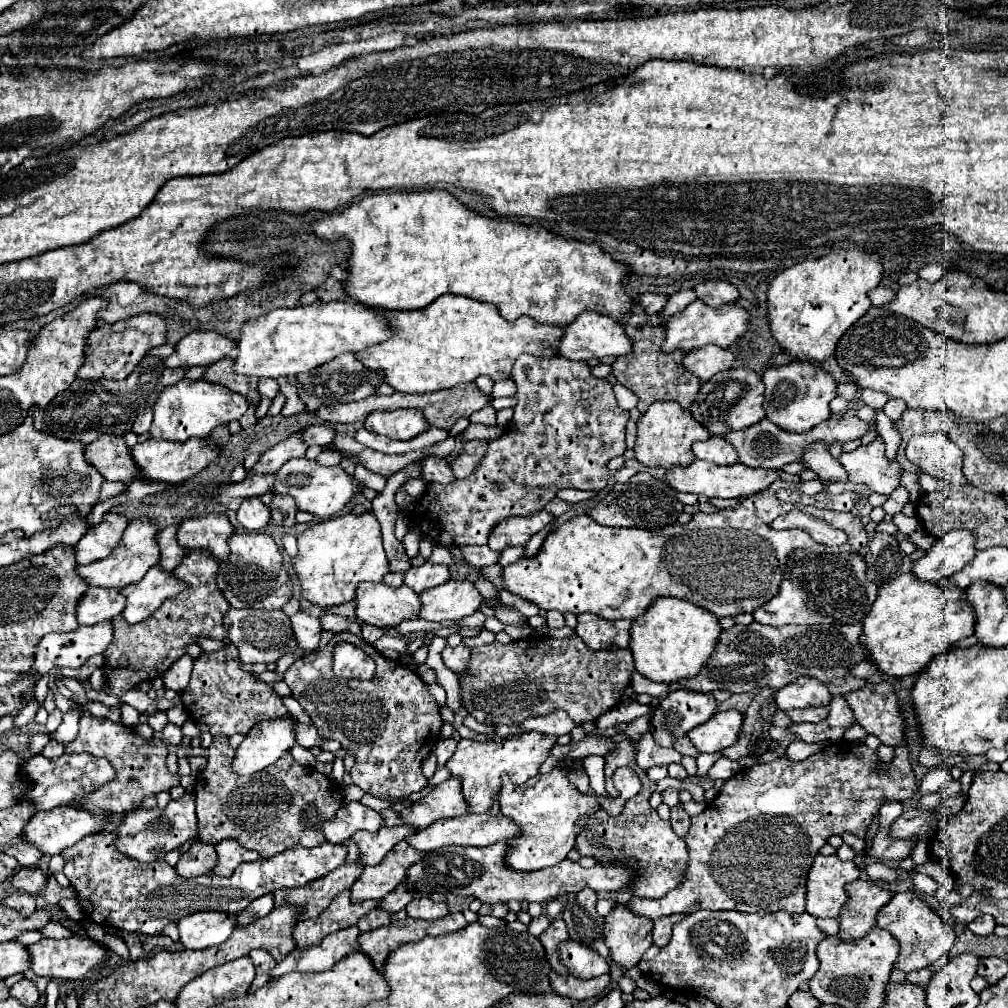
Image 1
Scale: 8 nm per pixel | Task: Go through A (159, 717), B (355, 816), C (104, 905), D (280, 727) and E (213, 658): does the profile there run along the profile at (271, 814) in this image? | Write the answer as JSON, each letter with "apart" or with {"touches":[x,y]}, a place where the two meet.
{"A":"apart","B":{"touches":[335,814]},"C":{"touches":[294,847]},"D":{"touches":[254,772]},"E":{"touches":[222,734]}}

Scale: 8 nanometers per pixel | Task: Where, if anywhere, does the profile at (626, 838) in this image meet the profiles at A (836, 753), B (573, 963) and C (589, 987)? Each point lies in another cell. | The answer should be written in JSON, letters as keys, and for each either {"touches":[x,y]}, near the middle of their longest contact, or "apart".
{"A":{"touches":[678,884]},"B":"apart","C":"apart"}

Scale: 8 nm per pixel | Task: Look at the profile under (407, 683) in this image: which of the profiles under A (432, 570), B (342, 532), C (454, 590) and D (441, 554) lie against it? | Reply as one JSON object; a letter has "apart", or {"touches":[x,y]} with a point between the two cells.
{"A":"apart","B":"apart","C":"apart","D":"apart"}

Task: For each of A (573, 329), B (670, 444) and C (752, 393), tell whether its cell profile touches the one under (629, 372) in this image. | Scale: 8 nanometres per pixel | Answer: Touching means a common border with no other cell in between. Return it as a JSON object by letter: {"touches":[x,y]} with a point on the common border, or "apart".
{"A":{"touches":[631,340]},"B":{"touches":[666,400]},"C":{"touches":[696,396]}}

